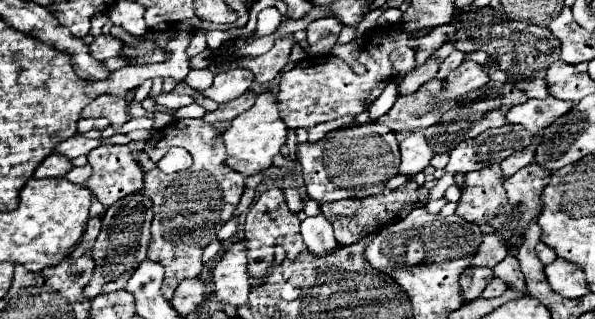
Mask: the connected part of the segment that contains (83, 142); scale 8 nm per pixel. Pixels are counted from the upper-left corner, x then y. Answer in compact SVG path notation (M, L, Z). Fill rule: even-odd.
M75 135L71 139L65 139L57 145L55 151L59 151L61 155L69 157L69 159L75 159L79 155L87 155L91 149L99 147L101 145L101 139L87 139L87 137L81 137L81 135Z

